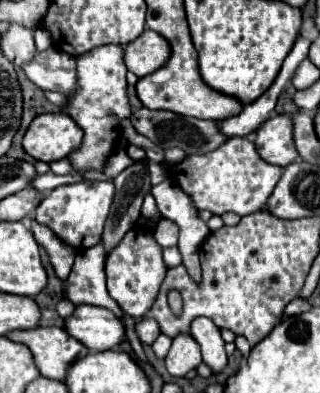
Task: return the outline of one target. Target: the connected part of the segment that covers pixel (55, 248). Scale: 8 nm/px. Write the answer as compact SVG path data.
M32 221L32 233L34 233L34 239L50 255L50 263L54 265L56 275L60 279L66 279L78 251L74 251L74 247L66 247L66 243L62 243L62 239L58 241L58 237L52 235L52 231L48 227L42 227L42 223L38 223L38 221Z

